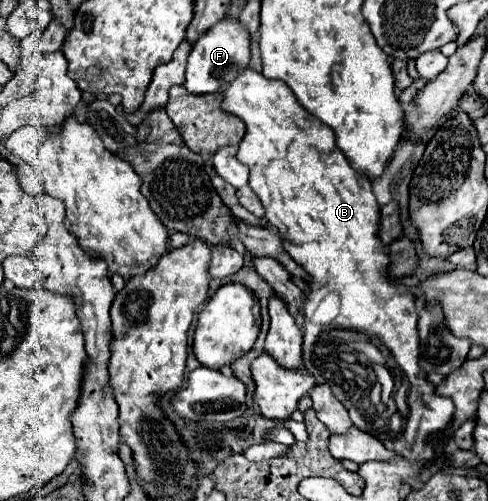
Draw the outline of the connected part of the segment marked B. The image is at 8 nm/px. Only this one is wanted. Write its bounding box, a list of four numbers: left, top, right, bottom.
[221,68,453,460]

